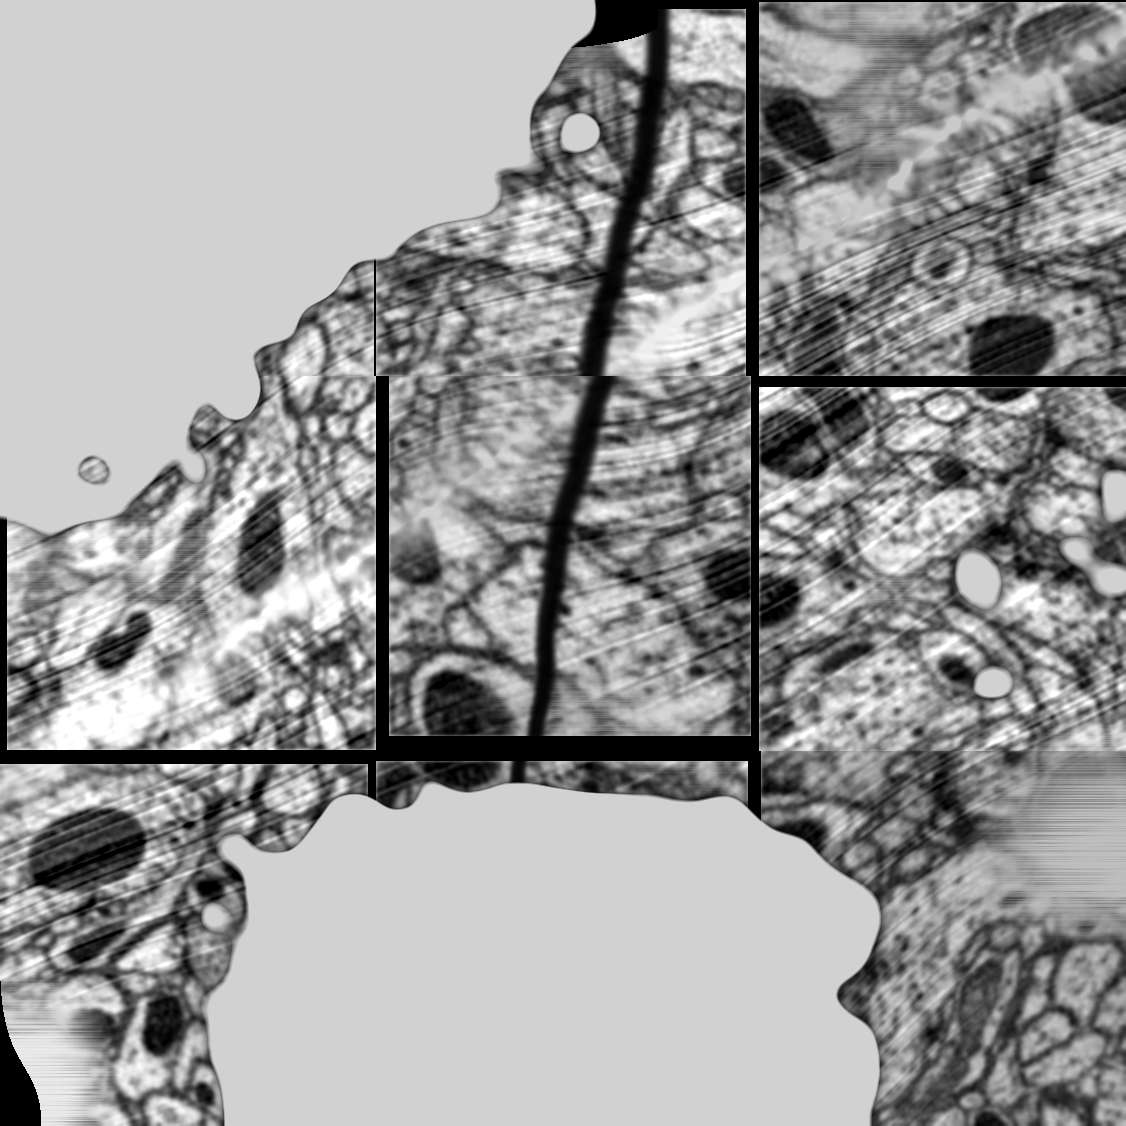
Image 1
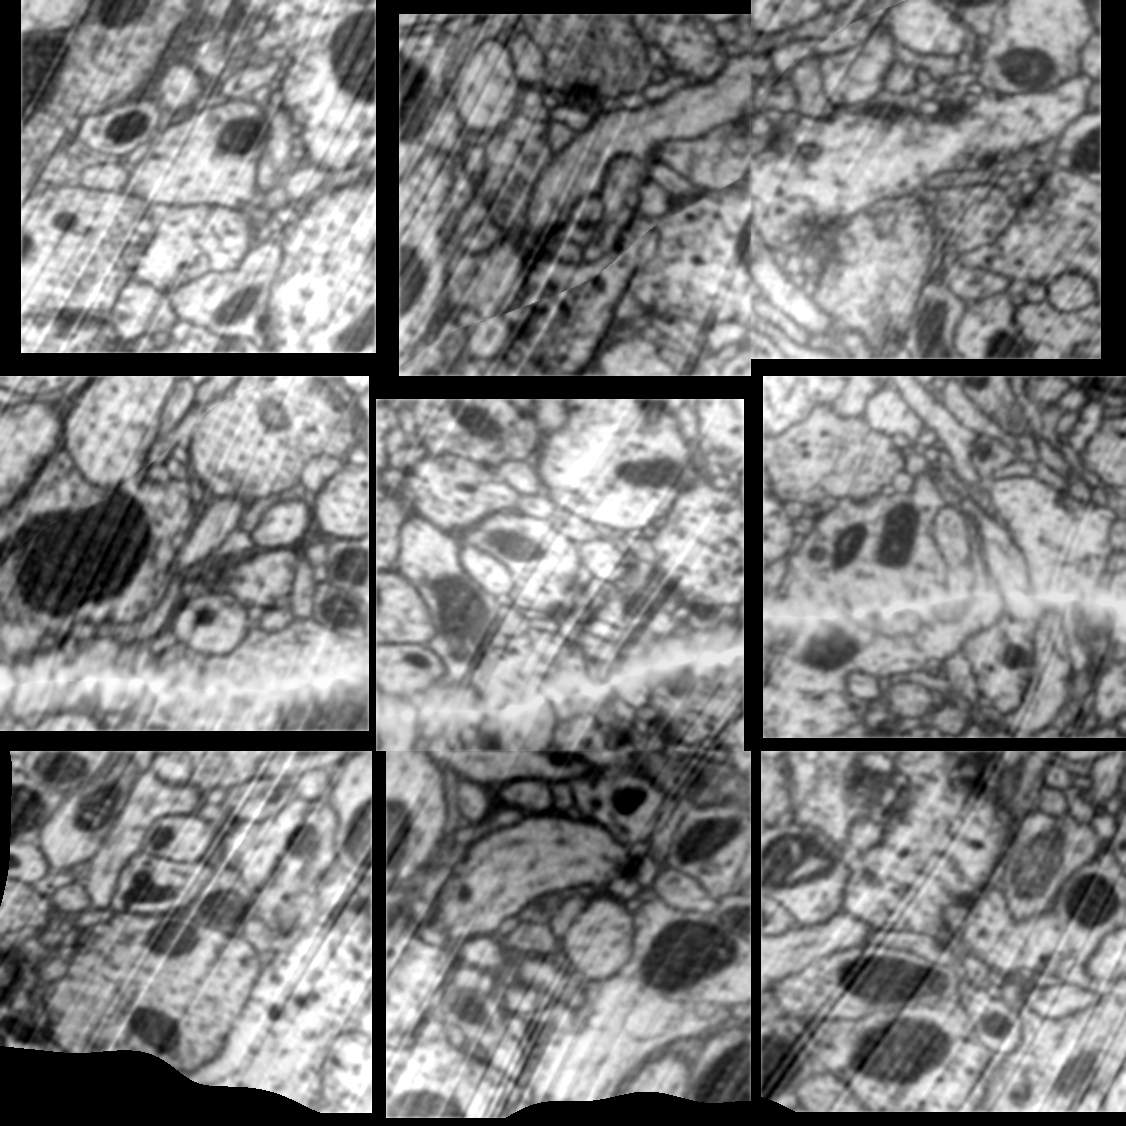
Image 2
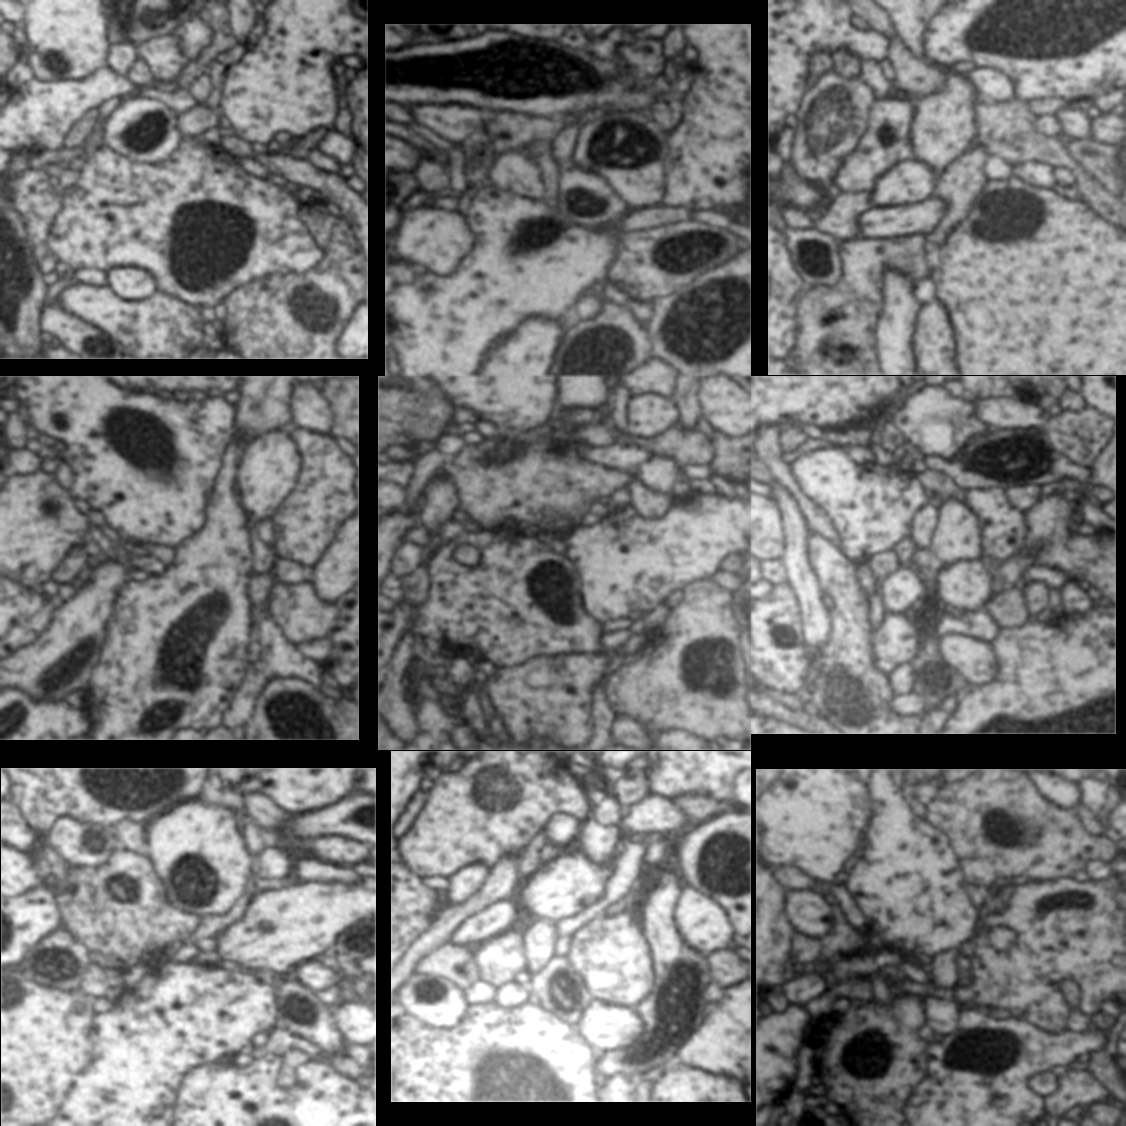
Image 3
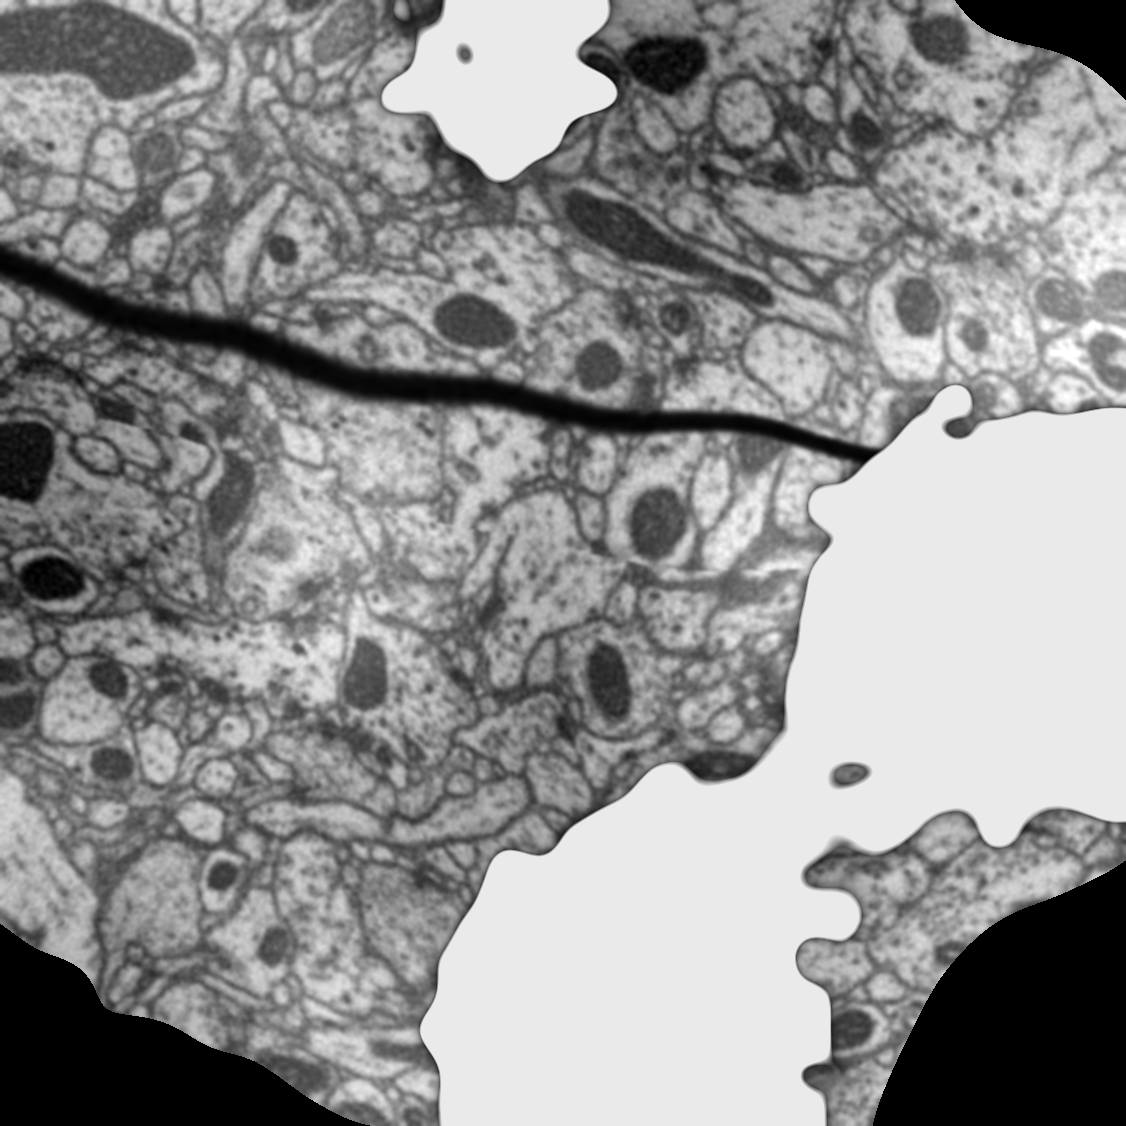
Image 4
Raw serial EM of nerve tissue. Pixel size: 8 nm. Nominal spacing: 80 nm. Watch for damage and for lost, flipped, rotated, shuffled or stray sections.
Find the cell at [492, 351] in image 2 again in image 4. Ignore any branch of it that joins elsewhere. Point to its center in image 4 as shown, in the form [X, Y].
[598, 755]

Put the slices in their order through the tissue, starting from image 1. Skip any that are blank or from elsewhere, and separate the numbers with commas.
1, 3, 4, 2

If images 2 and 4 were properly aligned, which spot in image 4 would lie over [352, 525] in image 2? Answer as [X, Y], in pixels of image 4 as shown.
[799, 556]

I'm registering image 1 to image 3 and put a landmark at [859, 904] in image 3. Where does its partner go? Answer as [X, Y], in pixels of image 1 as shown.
[577, 689]

